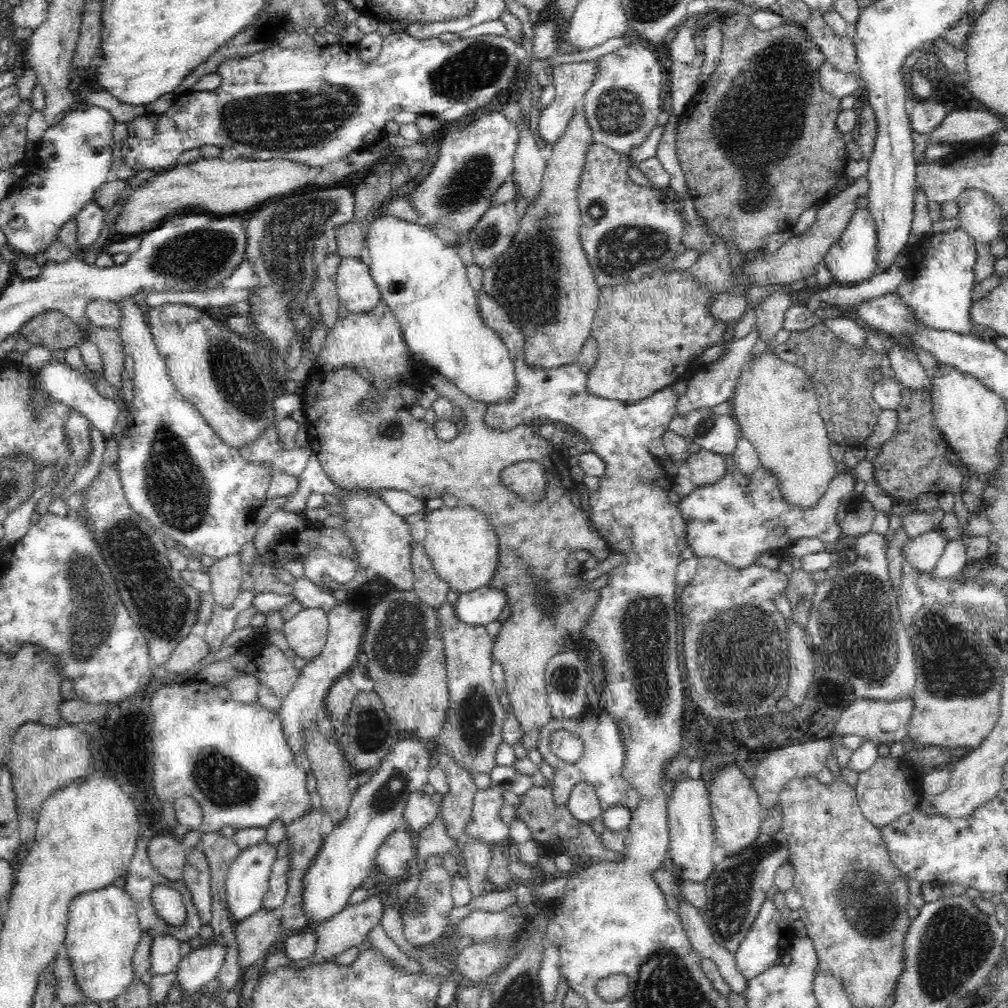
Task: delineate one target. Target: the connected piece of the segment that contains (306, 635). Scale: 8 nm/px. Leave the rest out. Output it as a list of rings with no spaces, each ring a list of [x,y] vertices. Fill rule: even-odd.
[[[303,608],[294,618],[287,620],[284,634],[289,648],[298,656],[311,661],[325,647],[329,620],[328,613],[321,608]]]

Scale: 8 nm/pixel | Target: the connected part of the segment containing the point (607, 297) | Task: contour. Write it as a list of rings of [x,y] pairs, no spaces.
[[[657,267],[644,274],[644,278],[624,283],[606,283],[599,290],[599,303],[591,328],[591,336],[598,343],[599,357],[587,374],[587,390],[591,394],[626,403],[648,398],[685,378],[684,372],[690,366],[692,356],[722,340],[726,324],[716,319],[710,311],[710,304],[714,301],[712,294],[716,289],[710,287],[707,281],[696,279],[690,270],[692,267],[686,270]]]

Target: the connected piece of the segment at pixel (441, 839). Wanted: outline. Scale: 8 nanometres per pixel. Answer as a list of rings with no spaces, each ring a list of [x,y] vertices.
[[[438,820],[427,824],[420,833],[415,836],[418,855],[417,864],[424,870],[424,860],[432,856],[440,856],[446,851],[451,851],[456,855],[456,850],[453,849],[455,841],[451,840],[448,833],[445,832],[444,823]]]

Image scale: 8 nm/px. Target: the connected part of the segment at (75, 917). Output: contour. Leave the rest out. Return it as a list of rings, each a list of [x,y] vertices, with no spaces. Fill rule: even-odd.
[[[114,883],[100,890],[80,894],[72,900],[68,913],[65,946],[70,967],[81,996],[104,1006],[116,1000],[134,980],[134,954],[142,936],[142,928],[130,894]]]

